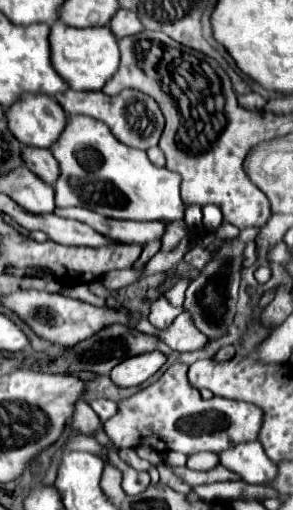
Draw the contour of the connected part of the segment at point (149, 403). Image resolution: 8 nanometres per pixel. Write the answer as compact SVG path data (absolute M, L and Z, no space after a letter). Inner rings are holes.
M173 364L157 382L119 402L119 412L105 422L105 432L117 448L145 444L157 452L175 450L189 456L195 452L221 454L229 446L257 440L261 410L253 404L219 396L203 400L199 390L189 384L187 368L187 364Z

